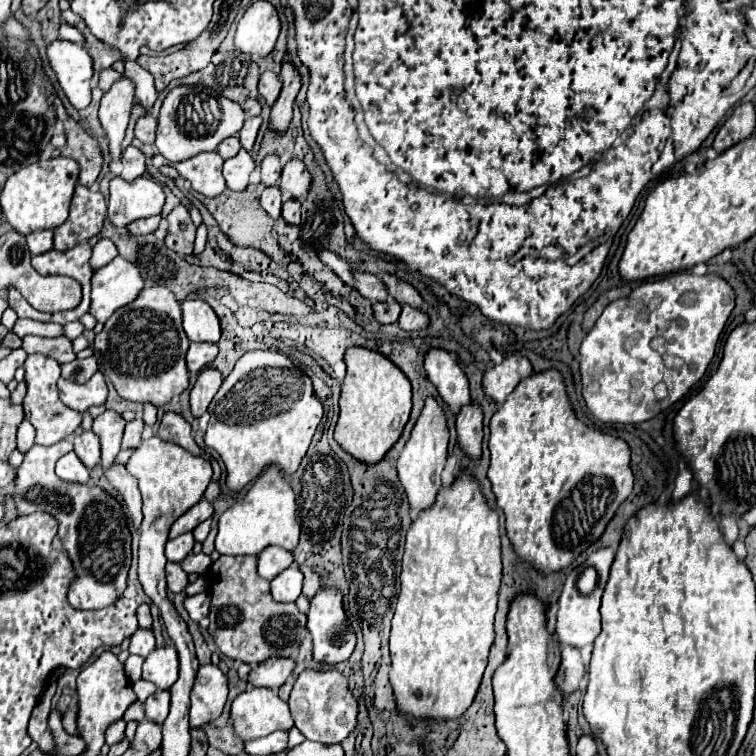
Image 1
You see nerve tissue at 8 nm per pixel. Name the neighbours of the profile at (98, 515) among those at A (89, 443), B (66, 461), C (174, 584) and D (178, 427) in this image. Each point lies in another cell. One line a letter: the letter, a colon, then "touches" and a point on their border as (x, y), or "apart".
A: touches (73, 443)
B: touches (61, 477)
C: apart
D: apart

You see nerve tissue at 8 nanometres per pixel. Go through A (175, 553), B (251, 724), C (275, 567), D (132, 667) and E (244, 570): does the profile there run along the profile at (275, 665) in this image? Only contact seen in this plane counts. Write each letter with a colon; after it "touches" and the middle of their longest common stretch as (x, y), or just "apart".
A: apart
B: touches (264, 687)
C: apart
D: apart
E: touches (271, 657)

